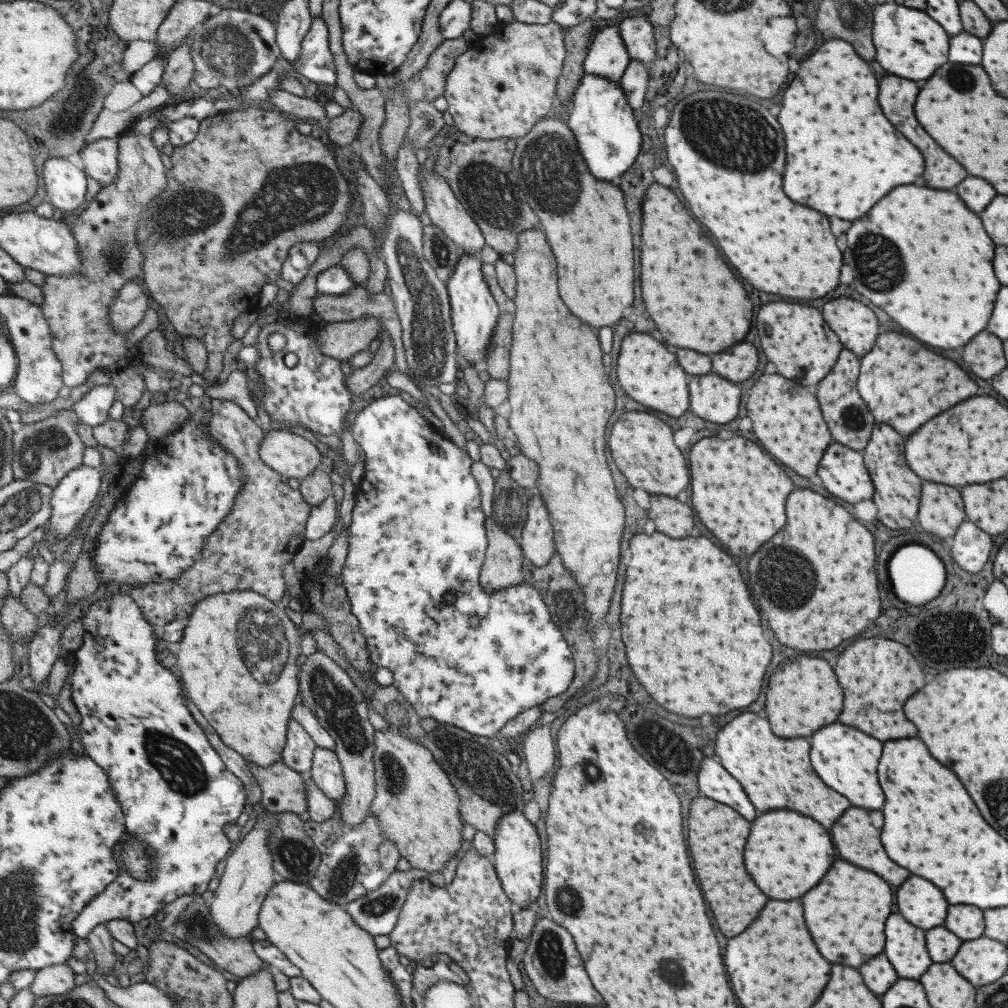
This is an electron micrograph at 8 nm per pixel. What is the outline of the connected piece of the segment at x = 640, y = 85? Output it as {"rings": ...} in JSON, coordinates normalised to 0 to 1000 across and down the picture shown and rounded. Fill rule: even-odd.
{"rings":[[[625,60],[613,82],[616,84],[628,112],[633,113],[638,101],[638,93],[641,92],[643,86],[642,65],[633,60]]]}

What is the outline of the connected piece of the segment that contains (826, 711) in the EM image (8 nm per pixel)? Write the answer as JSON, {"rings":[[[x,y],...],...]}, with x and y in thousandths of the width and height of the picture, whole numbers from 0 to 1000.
{"rings":[[[797,651],[777,663],[769,663],[763,673],[759,694],[759,706],[765,726],[773,732],[793,732],[803,730],[814,720],[828,716],[834,704],[836,688],[824,661],[818,655]]]}

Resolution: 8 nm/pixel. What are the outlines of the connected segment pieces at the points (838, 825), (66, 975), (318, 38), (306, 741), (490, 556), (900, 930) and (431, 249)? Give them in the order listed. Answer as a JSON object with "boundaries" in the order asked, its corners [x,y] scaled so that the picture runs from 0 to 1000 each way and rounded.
{"boundaries":[[[[840,802],[836,810],[824,819],[822,827],[824,833],[832,845],[832,849],[839,855],[864,863],[874,869],[882,877],[894,877],[898,871],[902,871],[902,865],[890,857],[886,857],[872,837],[872,825],[874,823],[874,806],[872,804],[856,804],[856,802]]],[[[66,955],[53,957],[37,963],[30,981],[38,990],[63,987],[76,979],[74,967],[72,960],[69,960]]],[[[319,15],[311,20],[301,41],[299,56],[291,66],[307,80],[332,85],[334,66],[327,47],[327,30]]],[[[291,713],[286,722],[286,737],[283,739],[280,754],[291,764],[307,769],[314,741],[311,731]]],[[[487,512],[483,514],[482,527],[485,540],[476,571],[477,579],[486,588],[501,583],[506,585],[520,575],[517,573],[518,544],[503,527],[492,521]]],[[[882,907],[878,913],[876,946],[892,970],[910,972],[924,956],[916,937],[916,925],[898,915],[892,907]]],[[[429,222],[421,225],[421,251],[436,276],[444,280],[460,248],[434,223]]]]}

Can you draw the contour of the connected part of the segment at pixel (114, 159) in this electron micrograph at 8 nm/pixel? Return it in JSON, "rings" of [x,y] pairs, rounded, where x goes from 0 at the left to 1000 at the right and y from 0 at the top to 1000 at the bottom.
{"rings":[[[111,137],[94,139],[78,151],[84,170],[102,188],[115,180],[119,168],[118,151],[118,142]]]}

